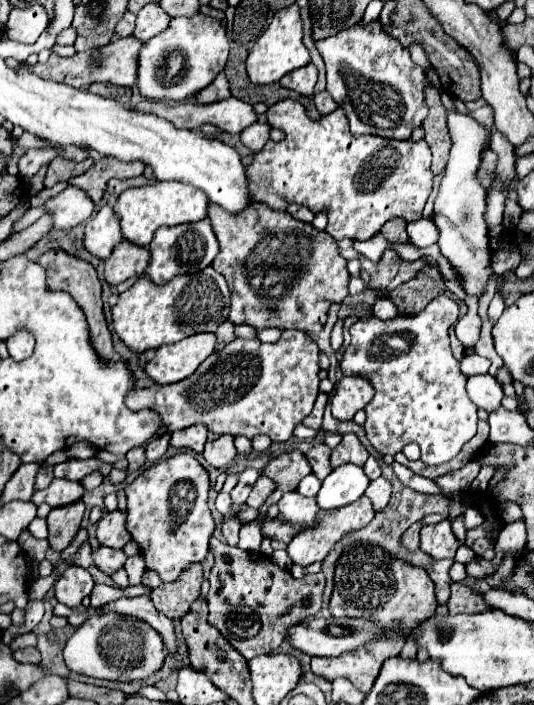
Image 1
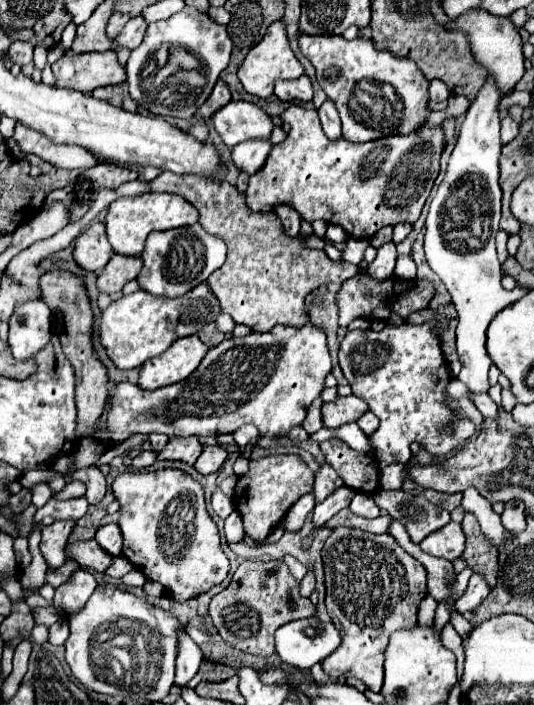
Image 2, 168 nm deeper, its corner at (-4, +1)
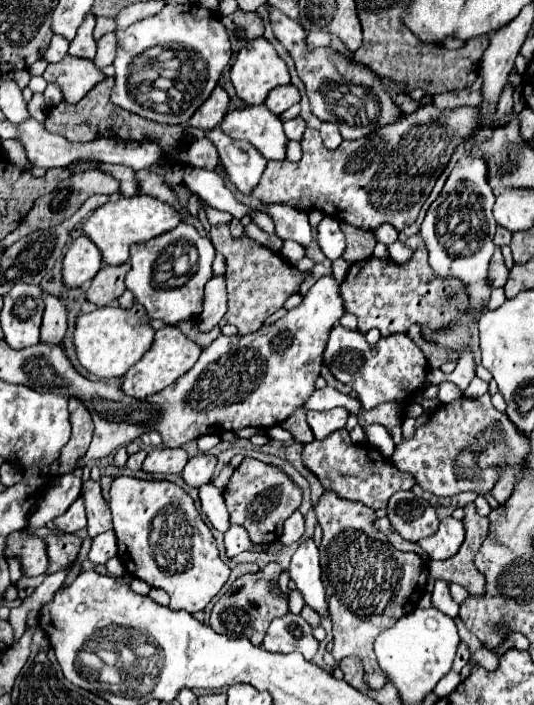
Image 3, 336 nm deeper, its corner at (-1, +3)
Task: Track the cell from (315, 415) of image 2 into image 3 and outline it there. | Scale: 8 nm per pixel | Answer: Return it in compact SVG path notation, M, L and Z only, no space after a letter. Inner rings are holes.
M302 407L302 409L296 409L296 411L282 423L282 427L288 429L288 431L294 435L294 439L300 441L300 443L310 443L310 441L314 441L314 433L312 433L312 429L310 429L310 425L308 425L308 421L306 421L306 409L304 409L304 407Z

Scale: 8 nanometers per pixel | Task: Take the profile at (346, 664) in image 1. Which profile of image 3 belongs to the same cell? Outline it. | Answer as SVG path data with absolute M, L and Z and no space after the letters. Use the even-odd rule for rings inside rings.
M324 491L314 511L324 531L320 565L326 603L330 605L330 621L334 625L332 657L336 667L340 667L340 661L346 657L358 657L364 665L364 681L372 689L380 689L386 683L386 675L376 663L372 643L384 629L418 607L424 595L428 567L416 553L394 549L388 537L372 527L376 517L374 509L358 501L346 501L338 497L338 493Z

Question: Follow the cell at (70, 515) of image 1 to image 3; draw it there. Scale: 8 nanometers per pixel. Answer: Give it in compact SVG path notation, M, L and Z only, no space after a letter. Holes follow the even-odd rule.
M14 531L6 541L6 557L20 557L22 571L28 577L36 577L46 573L48 557L46 557L46 541L38 535L26 531Z

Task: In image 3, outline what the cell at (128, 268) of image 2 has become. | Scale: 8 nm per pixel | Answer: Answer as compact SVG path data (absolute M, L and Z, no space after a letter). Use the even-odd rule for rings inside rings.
M128 263L114 265L114 267L112 265L104 265L98 271L98 275L90 281L90 287L86 291L88 301L96 303L98 307L104 307L110 301L118 299L124 293L124 289L126 289L124 277L126 277L128 271L130 271Z

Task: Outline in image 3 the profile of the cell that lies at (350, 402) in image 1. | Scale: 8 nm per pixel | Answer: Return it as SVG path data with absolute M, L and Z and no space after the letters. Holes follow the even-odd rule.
M334 407L330 411L308 411L308 425L316 439L324 439L332 431L344 429L348 415L350 413L344 407Z

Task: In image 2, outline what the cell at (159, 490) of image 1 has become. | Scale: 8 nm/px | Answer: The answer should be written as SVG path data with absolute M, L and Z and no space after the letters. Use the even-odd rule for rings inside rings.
M159 469L153 473L125 471L113 481L111 489L121 509L117 525L123 535L123 557L131 561L147 579L161 583L169 593L173 593L177 603L199 597L225 581L229 573L229 559L221 549L219 529L205 509L203 489L195 479L179 469Z

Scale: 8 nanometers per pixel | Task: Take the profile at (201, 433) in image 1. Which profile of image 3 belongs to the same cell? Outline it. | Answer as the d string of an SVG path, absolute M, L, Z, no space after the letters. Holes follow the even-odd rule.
M154 447L148 451L142 469L148 473L182 473L186 461L188 461L188 453L182 447L178 449Z

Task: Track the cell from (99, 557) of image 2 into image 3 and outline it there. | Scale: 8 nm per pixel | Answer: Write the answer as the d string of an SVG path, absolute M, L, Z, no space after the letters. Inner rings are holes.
M48 535L46 545L48 545L46 549L50 559L48 573L56 573L62 569L68 569L68 565L76 561L78 551L82 547L82 539L78 535L62 535L62 537Z

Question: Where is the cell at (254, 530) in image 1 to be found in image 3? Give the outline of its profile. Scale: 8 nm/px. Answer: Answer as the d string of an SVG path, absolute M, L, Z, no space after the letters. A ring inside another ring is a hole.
M246 457L230 477L230 483L224 489L224 499L230 523L244 525L254 543L266 543L280 539L284 521L300 507L302 489L280 467Z

